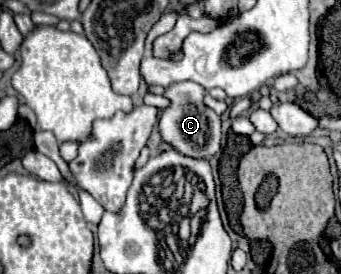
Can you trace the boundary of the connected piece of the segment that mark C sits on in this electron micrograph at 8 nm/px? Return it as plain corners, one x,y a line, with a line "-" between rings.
192,82
184,84
172,84
166,90
166,98
172,100
172,106
162,110
160,114
160,134
162,140
172,144
178,152
192,156
192,158
212,158
216,152
220,152
220,116
206,108
202,98
204,98
204,88

